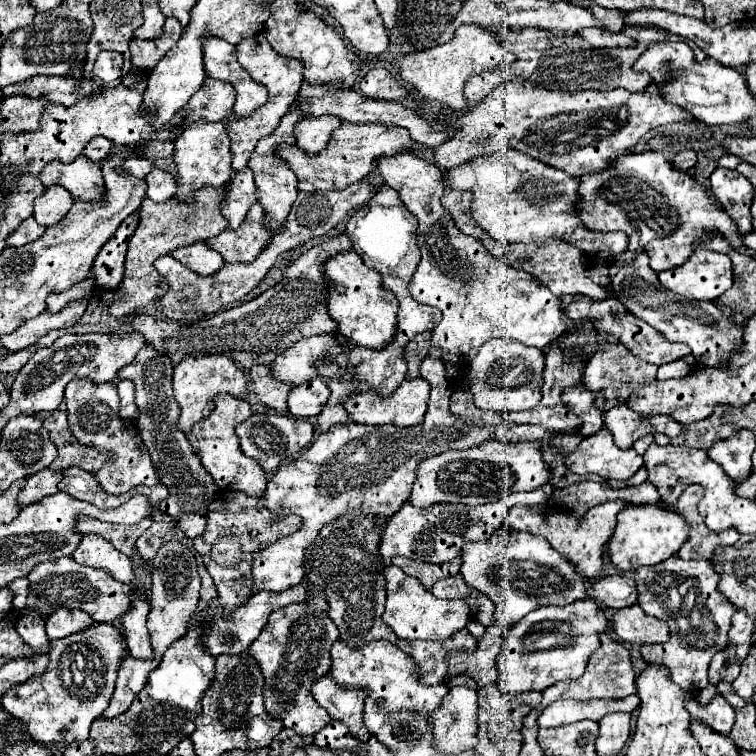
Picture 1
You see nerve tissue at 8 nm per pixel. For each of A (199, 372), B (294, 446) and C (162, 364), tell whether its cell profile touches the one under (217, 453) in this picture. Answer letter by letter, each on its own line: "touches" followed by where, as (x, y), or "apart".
A: touches (213, 408)
B: touches (240, 448)
C: touches (202, 464)

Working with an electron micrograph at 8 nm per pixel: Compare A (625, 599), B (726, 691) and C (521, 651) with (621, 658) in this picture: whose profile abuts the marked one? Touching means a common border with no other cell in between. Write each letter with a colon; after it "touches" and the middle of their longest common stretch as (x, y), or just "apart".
A: apart
B: apart
C: touches (584, 668)

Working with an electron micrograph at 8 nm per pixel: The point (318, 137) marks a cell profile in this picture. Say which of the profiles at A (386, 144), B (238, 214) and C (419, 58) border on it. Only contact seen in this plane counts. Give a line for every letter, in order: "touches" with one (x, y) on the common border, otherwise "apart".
A: touches (323, 149)
B: apart
C: apart

